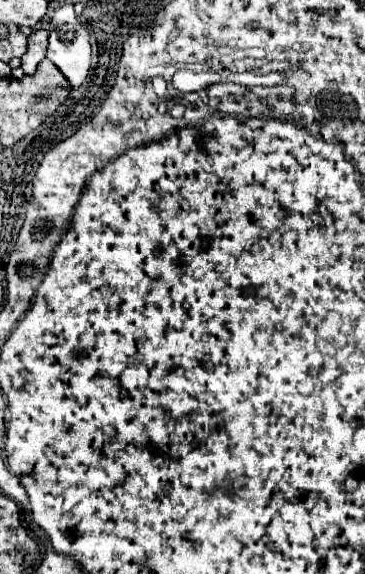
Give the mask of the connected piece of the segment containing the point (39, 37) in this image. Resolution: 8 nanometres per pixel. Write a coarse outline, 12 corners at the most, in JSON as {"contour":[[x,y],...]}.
{"contour":[[38,29],[28,37],[22,69],[32,75],[46,57],[48,31]]}

